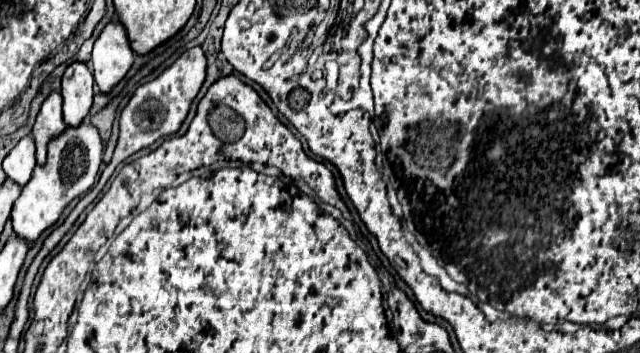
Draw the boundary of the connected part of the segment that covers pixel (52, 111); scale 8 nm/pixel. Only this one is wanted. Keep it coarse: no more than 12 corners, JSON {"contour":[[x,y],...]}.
{"contour":[[54,90],[36,116],[36,162],[46,162],[48,140],[66,128],[62,96]]}

